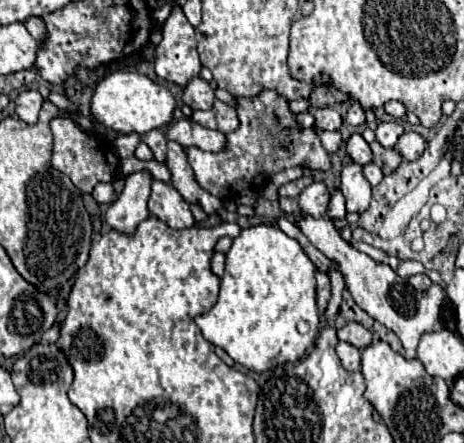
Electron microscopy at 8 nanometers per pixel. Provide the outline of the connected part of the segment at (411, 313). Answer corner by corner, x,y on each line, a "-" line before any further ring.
300,216
294,222
300,232
326,256
336,264
336,270
344,276
346,288
352,294
354,302
366,312
370,314
376,322
384,324
386,328
390,328
400,340
402,346
406,350
406,358
414,358
416,356
416,346
418,340
424,332
434,330
434,324
440,318
440,306
444,300
444,288
438,284
432,284
424,296
416,296
416,290
404,282
388,264
380,264
374,262
370,256
358,252
356,248
352,248
338,232
338,228
332,224
330,218
312,218
312,216

